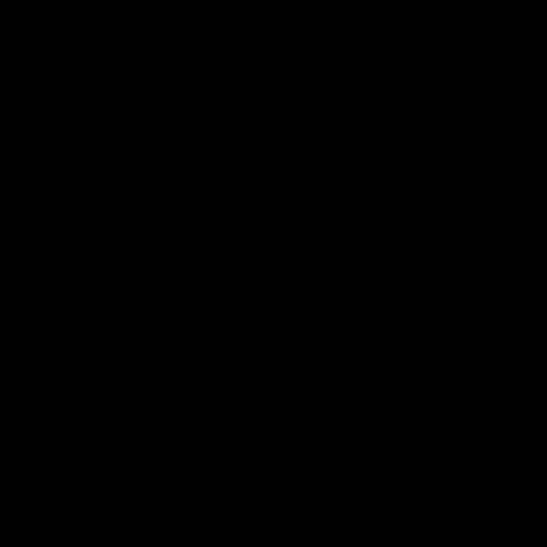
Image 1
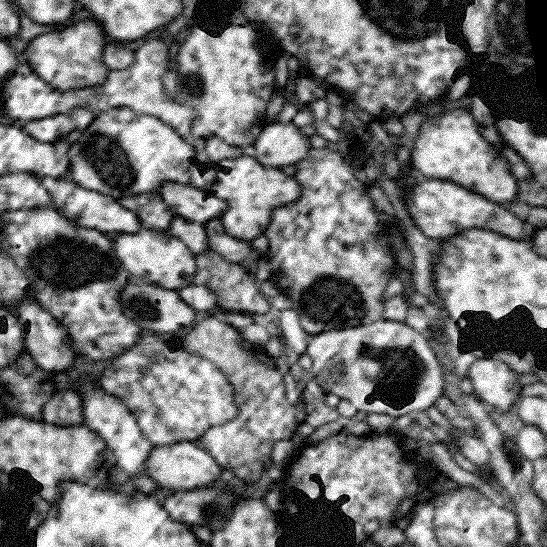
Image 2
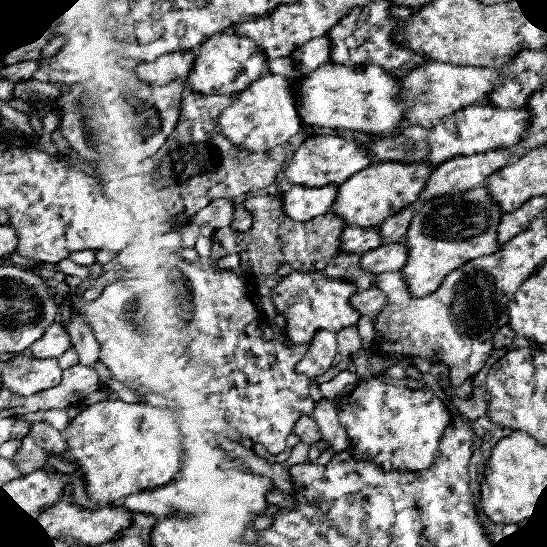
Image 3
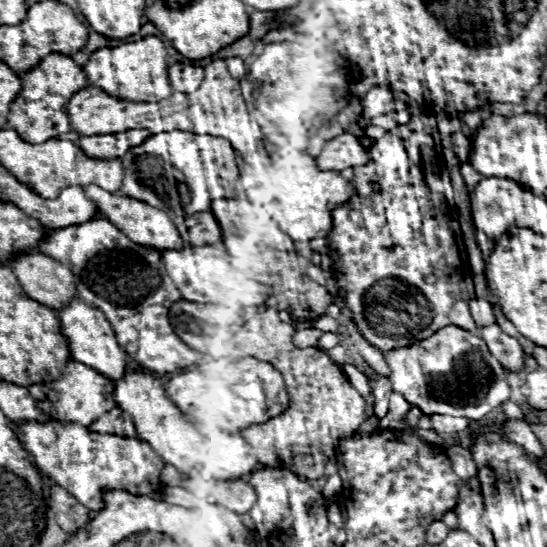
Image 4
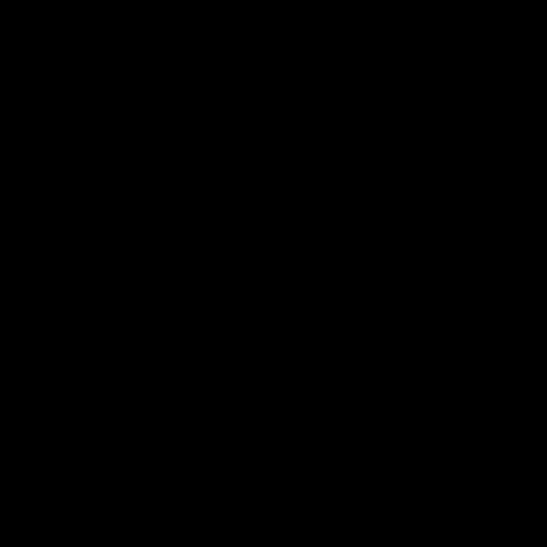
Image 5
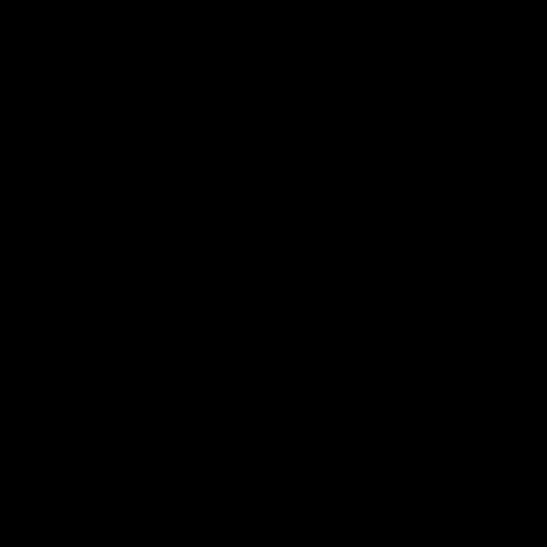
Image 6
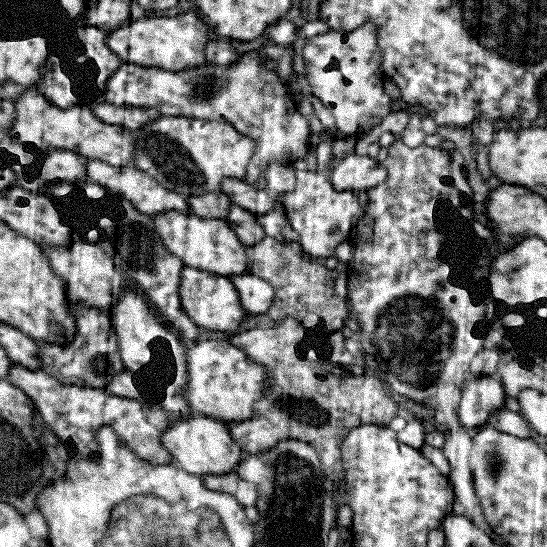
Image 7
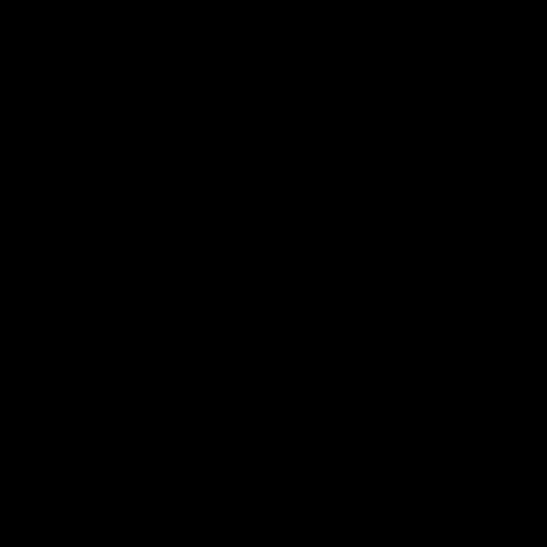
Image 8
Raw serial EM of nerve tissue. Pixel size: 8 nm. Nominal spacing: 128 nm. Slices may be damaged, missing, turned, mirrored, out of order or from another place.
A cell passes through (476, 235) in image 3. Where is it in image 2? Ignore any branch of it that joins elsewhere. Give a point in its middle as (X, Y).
(123, 154)

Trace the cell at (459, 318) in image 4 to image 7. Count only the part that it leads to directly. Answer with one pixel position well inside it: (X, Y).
(486, 363)

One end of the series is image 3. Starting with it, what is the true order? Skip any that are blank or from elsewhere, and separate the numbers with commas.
3, 7, 4, 2

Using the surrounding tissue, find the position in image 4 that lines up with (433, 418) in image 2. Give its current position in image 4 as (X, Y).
(498, 424)

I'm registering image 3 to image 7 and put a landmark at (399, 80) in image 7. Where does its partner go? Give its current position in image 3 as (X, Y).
(359, 458)

